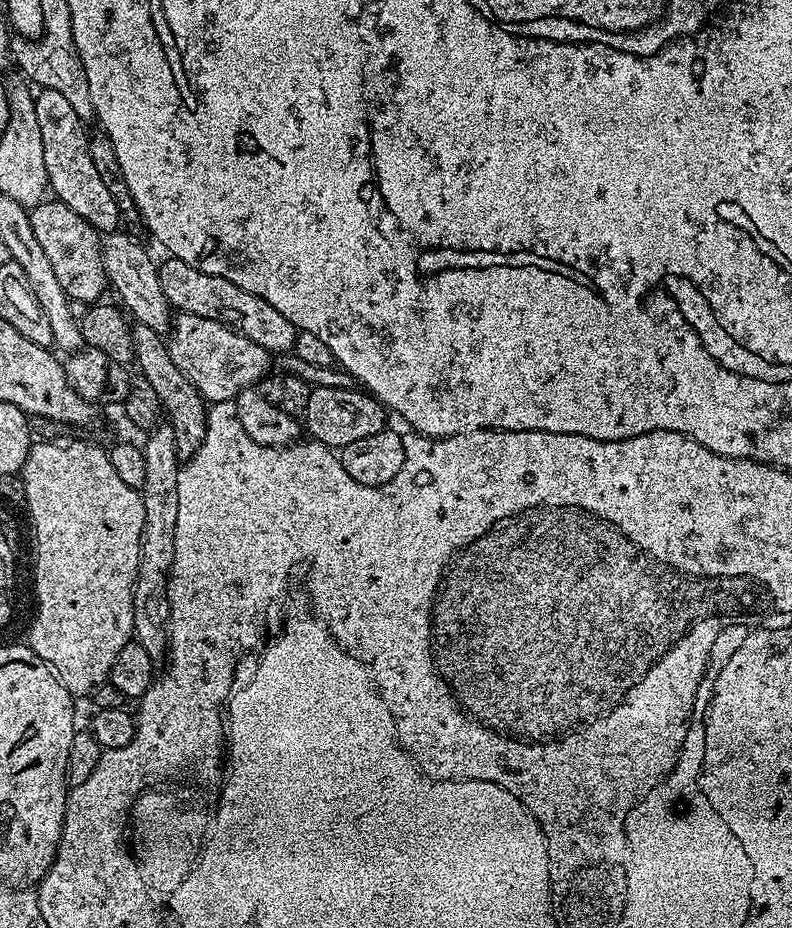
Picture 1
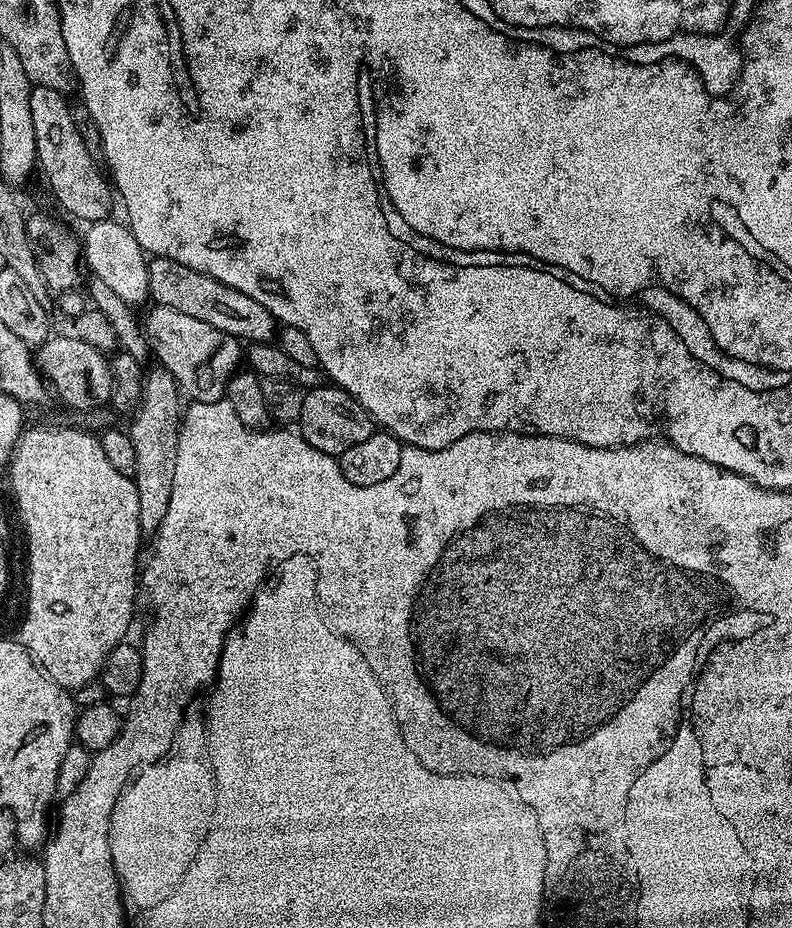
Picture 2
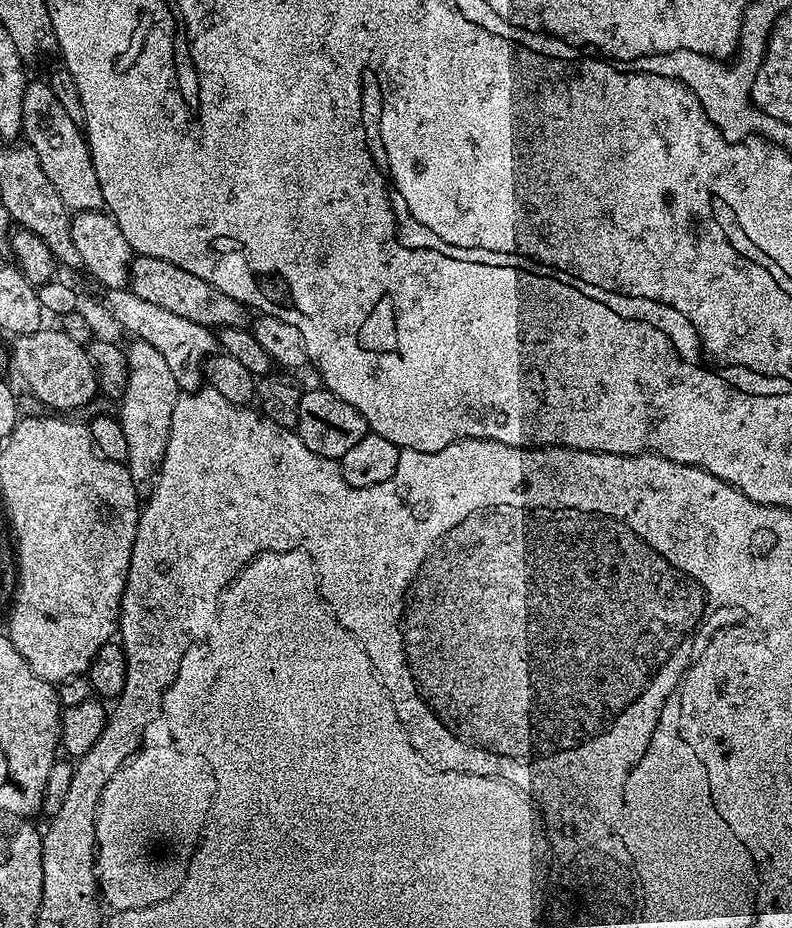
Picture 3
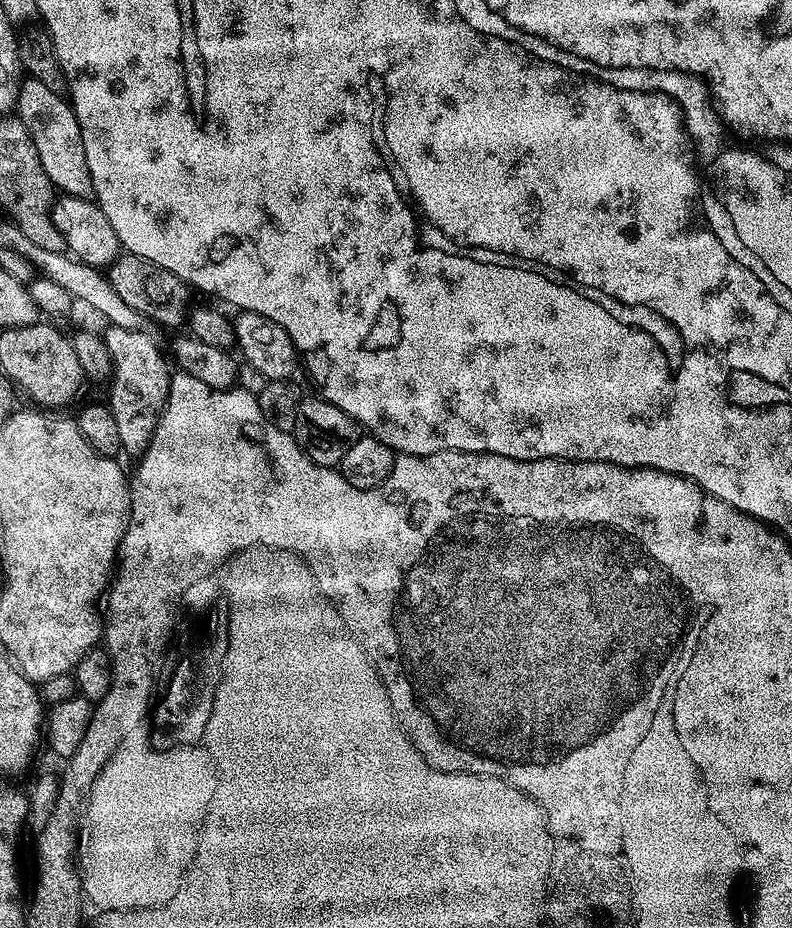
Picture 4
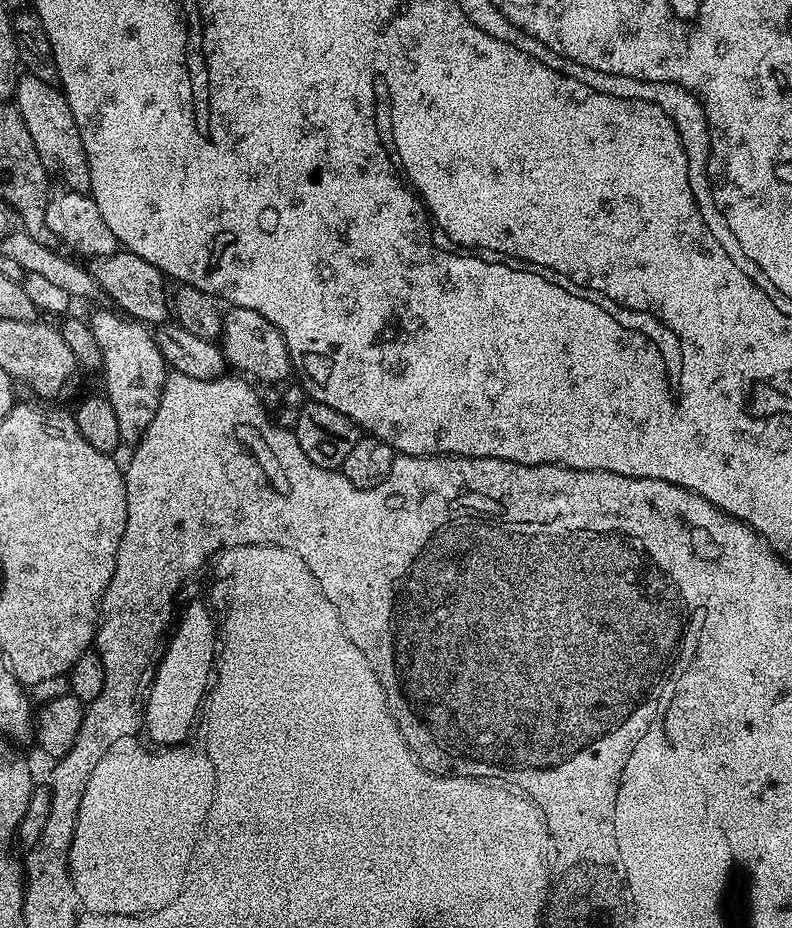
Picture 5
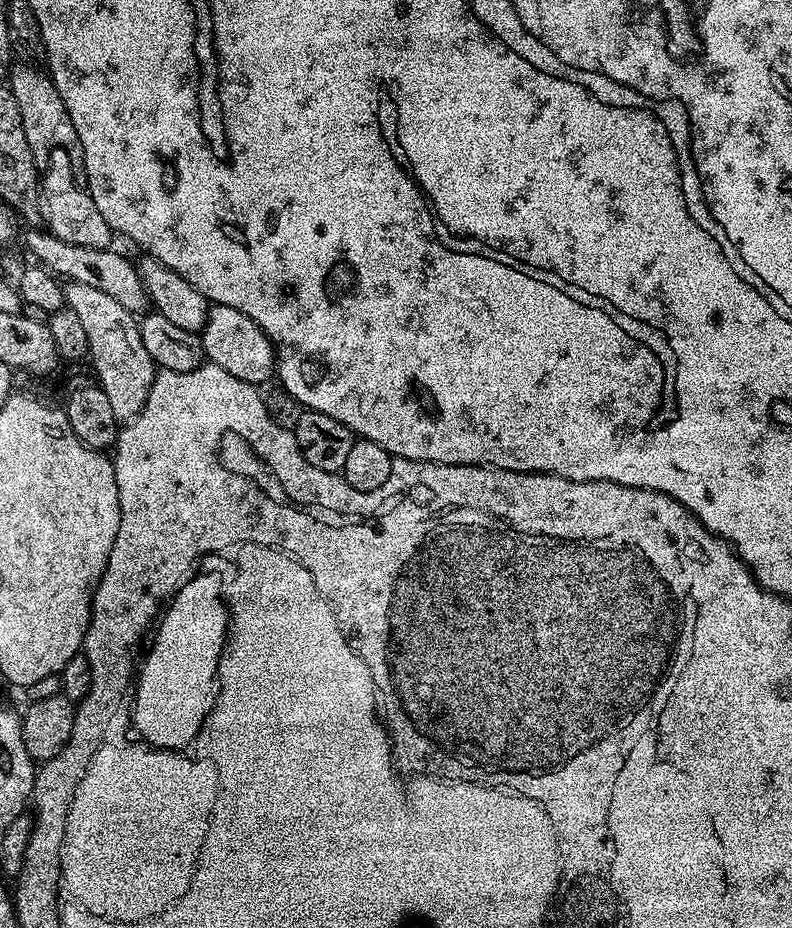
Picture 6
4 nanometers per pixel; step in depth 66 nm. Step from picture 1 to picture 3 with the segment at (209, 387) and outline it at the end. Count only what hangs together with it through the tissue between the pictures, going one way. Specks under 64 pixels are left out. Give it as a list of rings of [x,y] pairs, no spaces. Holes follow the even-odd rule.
[[[127,287],[107,289],[106,303],[110,314],[114,314],[125,333],[129,332],[129,337],[150,342],[150,346],[166,358],[181,393],[195,392],[205,383],[206,365],[218,348],[218,336],[213,329],[190,322],[190,318],[178,318],[178,314],[170,314],[170,310],[162,310],[162,306],[154,306],[154,302],[145,302]]]

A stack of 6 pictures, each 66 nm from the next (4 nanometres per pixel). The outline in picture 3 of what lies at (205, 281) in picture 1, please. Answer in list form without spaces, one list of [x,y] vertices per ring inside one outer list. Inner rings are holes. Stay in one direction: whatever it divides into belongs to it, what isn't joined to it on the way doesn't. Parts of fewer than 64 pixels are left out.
[[[136,256],[128,269],[130,290],[143,298],[145,302],[154,302],[154,306],[162,306],[162,310],[170,310],[170,314],[178,314],[178,318],[190,318],[190,322],[204,324],[207,328],[248,328],[250,324],[249,309],[240,304],[230,294],[222,294],[210,282],[202,282],[190,270],[182,270],[182,266],[174,266],[174,262],[166,262],[162,258]]]

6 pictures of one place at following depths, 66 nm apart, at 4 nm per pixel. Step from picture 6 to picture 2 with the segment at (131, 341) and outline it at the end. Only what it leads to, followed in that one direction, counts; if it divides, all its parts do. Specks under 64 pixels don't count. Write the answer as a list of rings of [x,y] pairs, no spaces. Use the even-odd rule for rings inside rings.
[[[163,366],[155,367],[147,369],[140,404],[136,411],[131,413],[132,428],[127,429],[128,436],[134,442],[138,518],[140,531],[144,534],[155,534],[158,531],[170,506],[170,490],[174,484],[174,462],[178,454],[182,419],[182,393],[176,386],[176,379]]]

